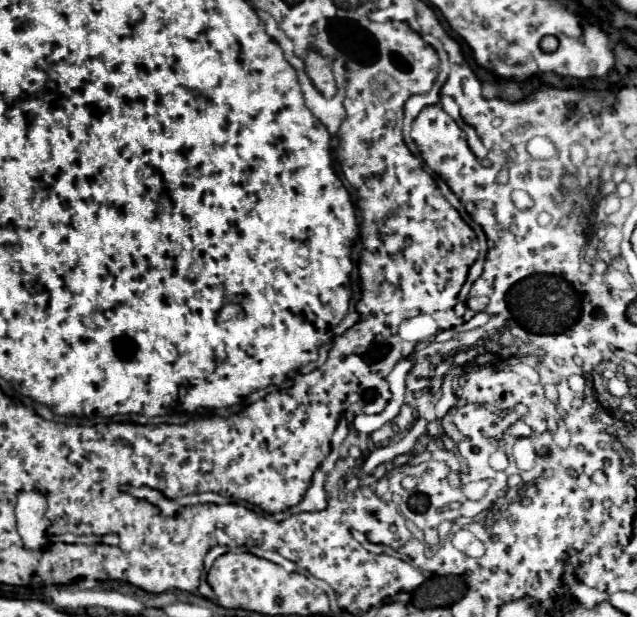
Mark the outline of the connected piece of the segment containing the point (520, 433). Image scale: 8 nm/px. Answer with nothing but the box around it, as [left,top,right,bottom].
[506,420,533,437]

